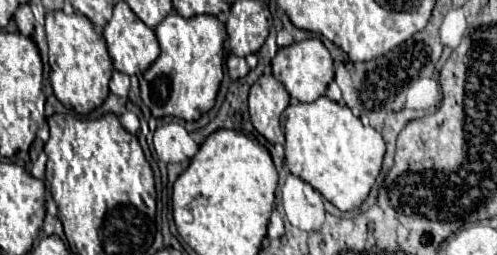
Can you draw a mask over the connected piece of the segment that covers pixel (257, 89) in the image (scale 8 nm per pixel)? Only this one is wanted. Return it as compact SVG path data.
M262 75L250 87L250 121L270 143L284 143L280 115L286 109L286 89L272 75Z

